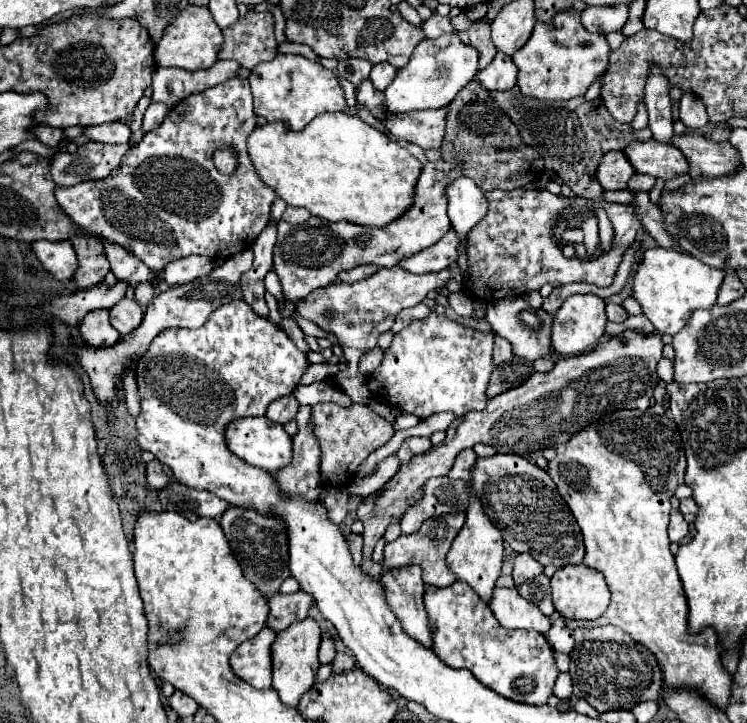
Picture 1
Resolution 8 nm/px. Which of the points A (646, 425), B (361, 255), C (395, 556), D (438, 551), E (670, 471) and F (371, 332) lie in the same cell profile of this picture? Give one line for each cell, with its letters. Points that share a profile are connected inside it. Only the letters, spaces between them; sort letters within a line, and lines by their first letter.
A E
B
C D
F

